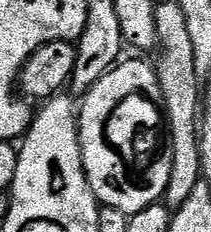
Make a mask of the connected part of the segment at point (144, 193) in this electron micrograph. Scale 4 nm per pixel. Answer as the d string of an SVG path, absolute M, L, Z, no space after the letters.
M127 60L119 61L118 65L107 72L81 99L80 113L78 114L78 142L82 146L82 163L84 164L86 179L92 188L92 192L98 197L99 203L108 208L116 208L129 216L163 201L166 189L170 183L170 177L172 176L172 140L170 139L170 125L166 119L165 109L155 101L162 97L155 67L151 65L151 63L149 66L146 62L126 61Z

